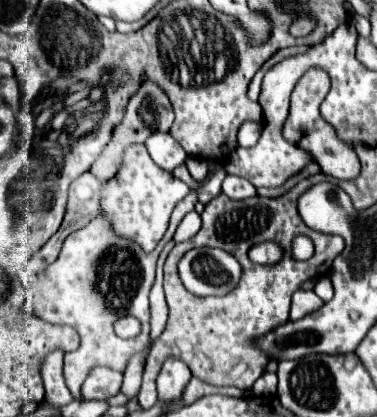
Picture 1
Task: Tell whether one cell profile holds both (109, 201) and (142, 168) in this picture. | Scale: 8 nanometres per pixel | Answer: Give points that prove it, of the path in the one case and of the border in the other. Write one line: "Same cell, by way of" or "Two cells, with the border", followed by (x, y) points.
Same cell, by way of (127, 187)

